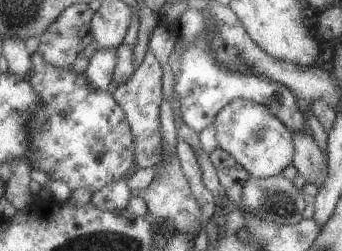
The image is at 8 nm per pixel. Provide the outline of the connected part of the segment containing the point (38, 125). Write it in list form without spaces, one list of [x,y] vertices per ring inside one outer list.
[[[39,51],[31,54],[31,62],[31,70],[25,79],[37,93],[38,109],[25,124],[28,131],[28,165],[32,169],[43,170],[51,181],[66,182],[72,191],[87,188],[93,194],[115,181],[127,182],[139,168],[135,162],[134,134],[125,111],[115,97],[107,90],[92,88],[86,72],[74,71],[72,66],[56,67],[45,62]]]

